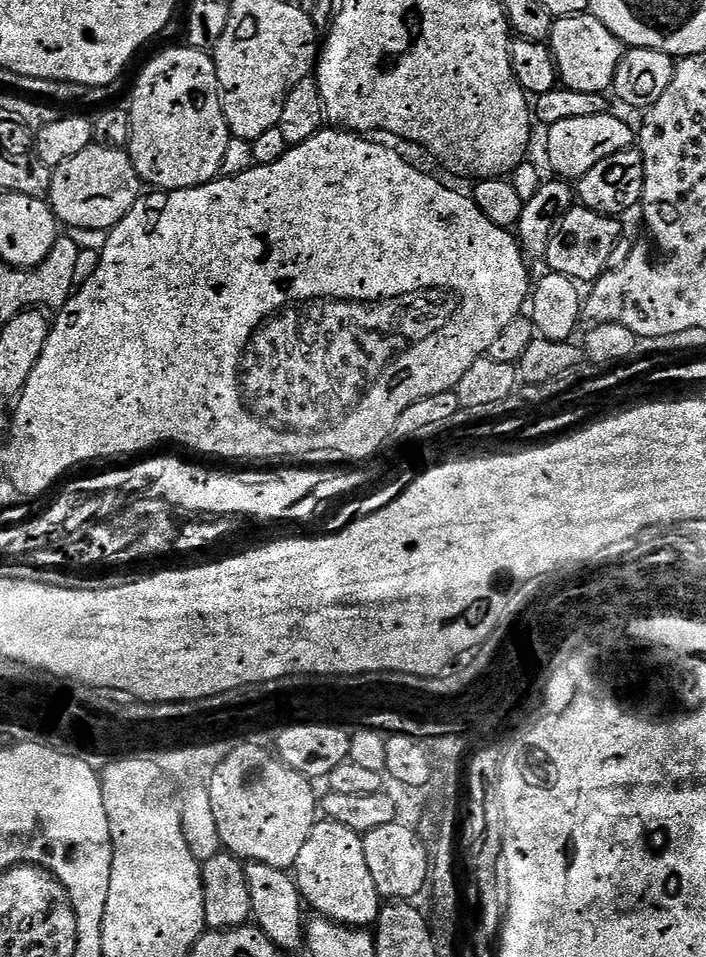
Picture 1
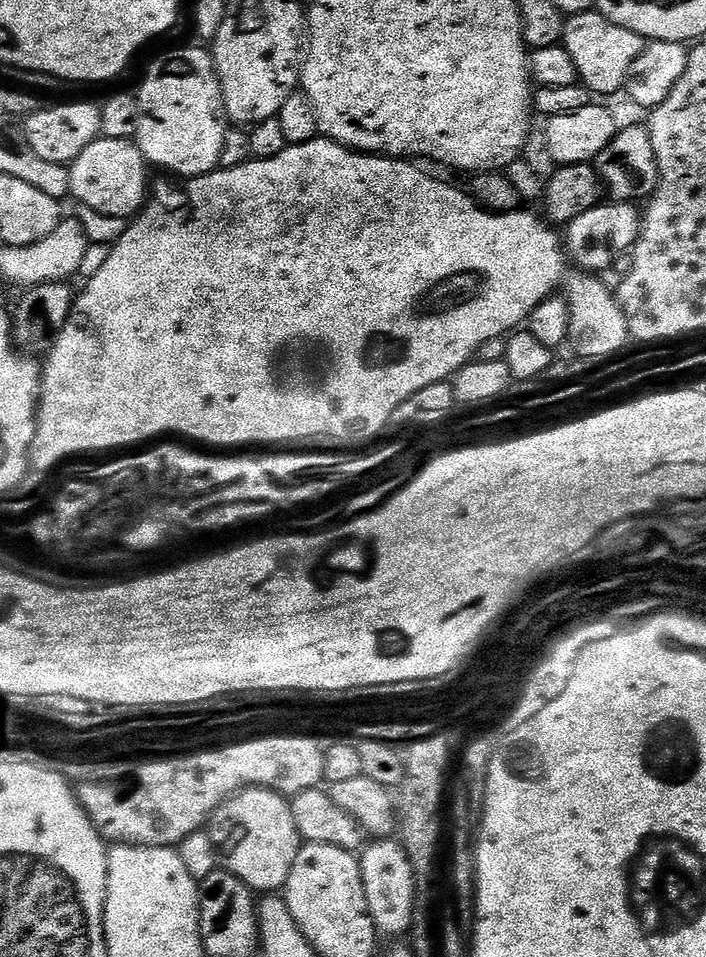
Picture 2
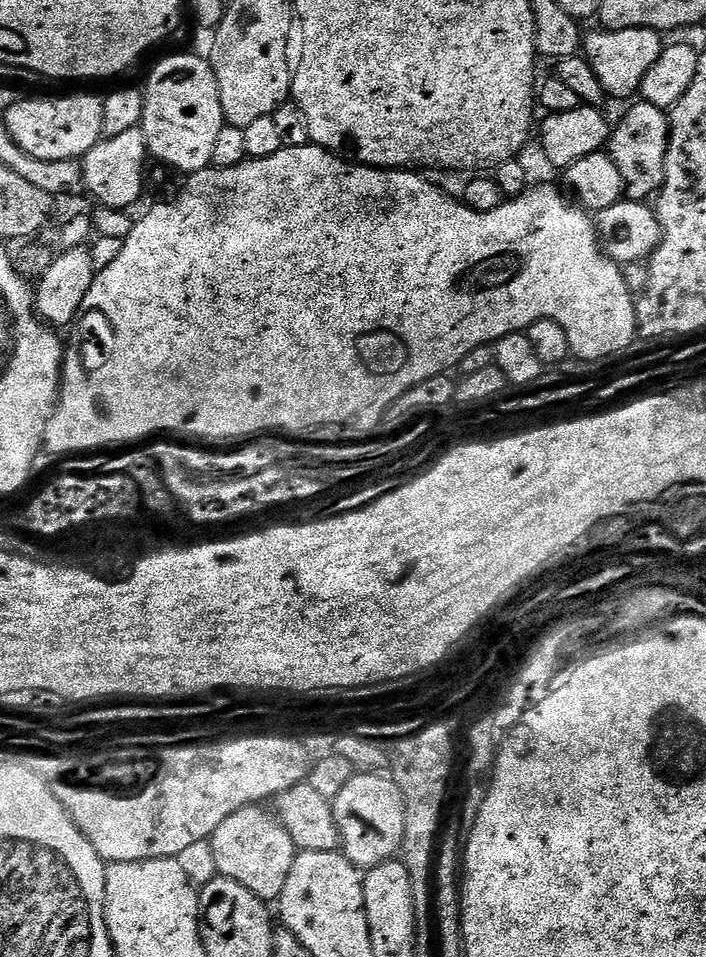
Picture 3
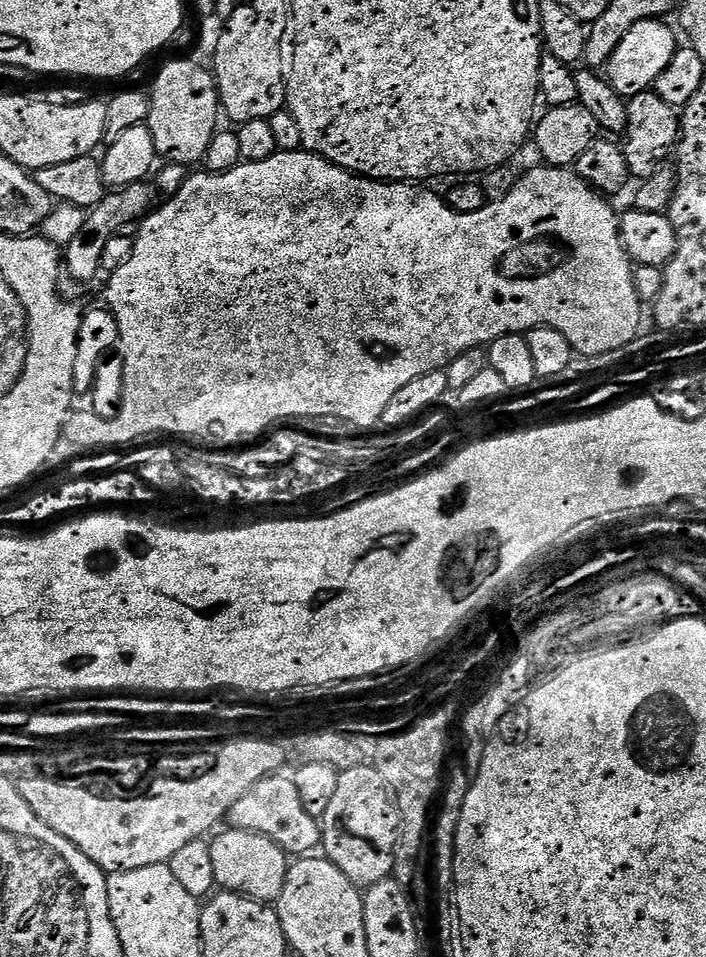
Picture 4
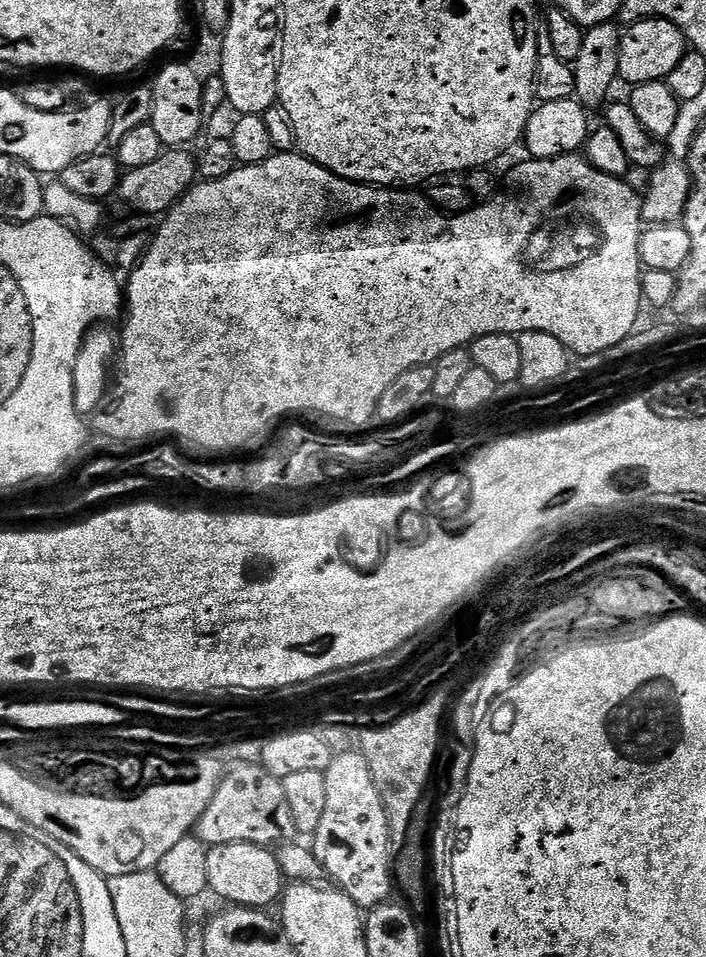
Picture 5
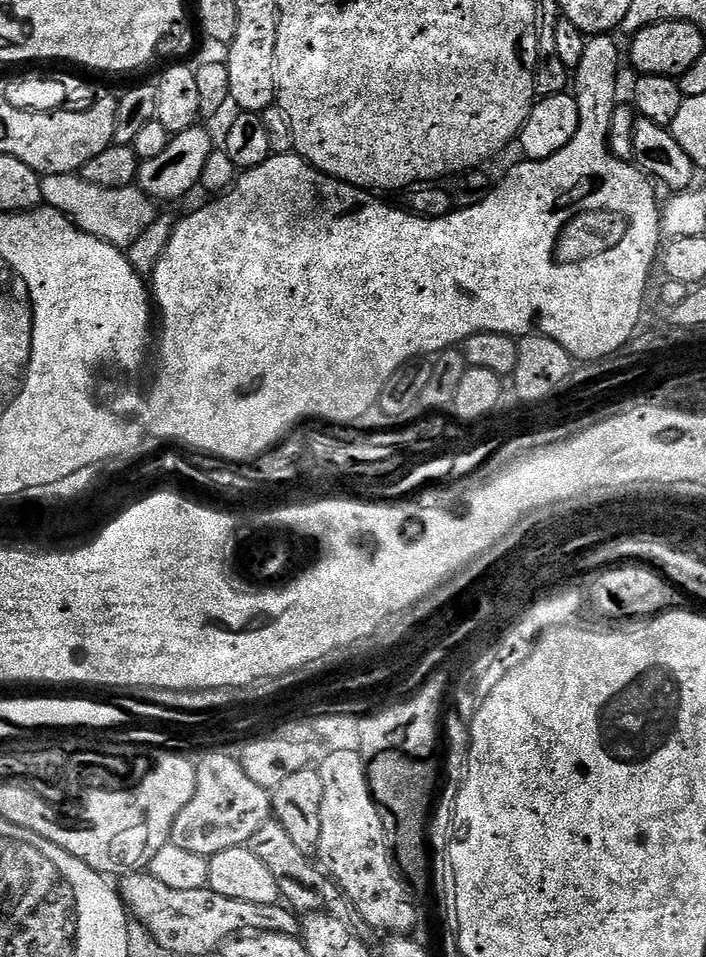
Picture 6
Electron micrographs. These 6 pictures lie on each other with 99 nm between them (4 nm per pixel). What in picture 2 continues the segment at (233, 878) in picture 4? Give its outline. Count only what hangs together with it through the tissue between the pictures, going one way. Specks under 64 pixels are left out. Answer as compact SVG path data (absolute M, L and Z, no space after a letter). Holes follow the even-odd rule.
M253 786L228 797L212 813L210 835L223 867L256 894L276 894L283 889L302 847L289 797L271 788Z

